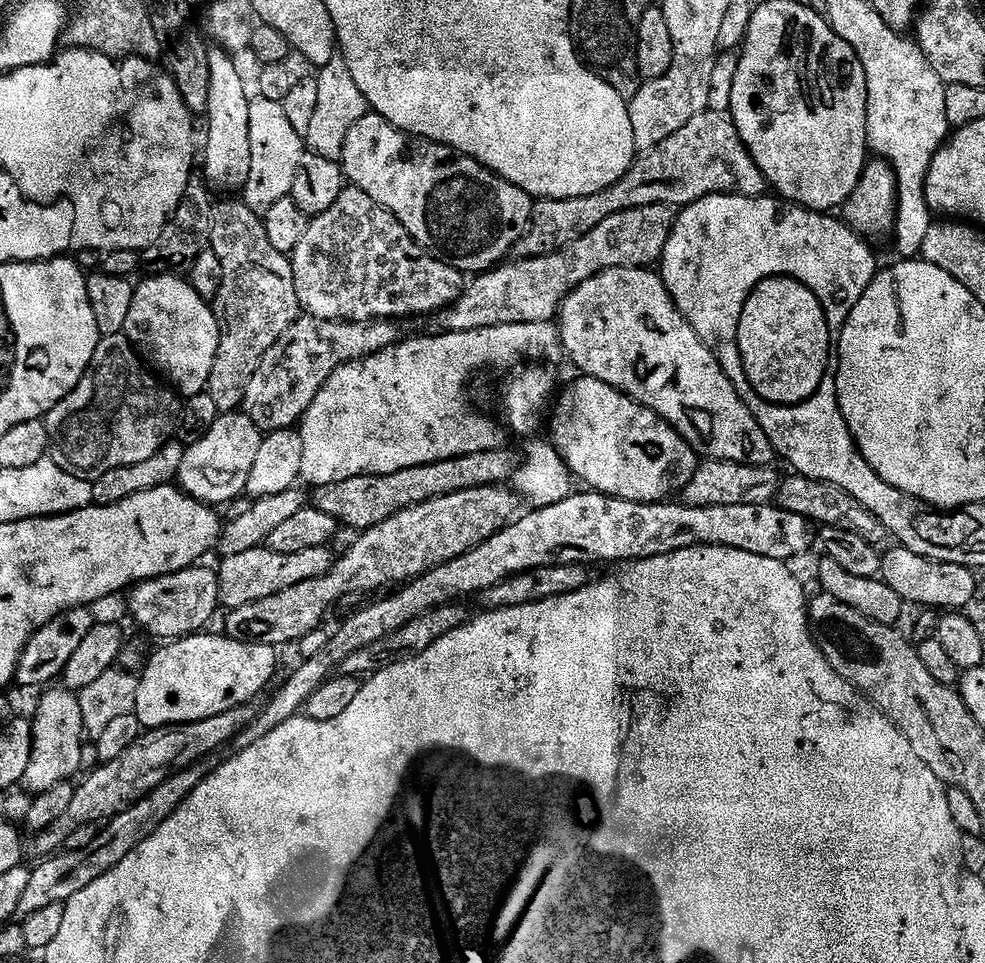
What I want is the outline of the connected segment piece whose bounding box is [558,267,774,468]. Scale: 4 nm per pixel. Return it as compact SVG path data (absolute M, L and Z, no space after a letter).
M642 267L611 268L600 272L564 299L558 313L558 325L562 352L580 367L583 375L598 378L630 399L637 400L643 408L651 408L696 453L755 468L773 463L774 449L762 426L758 426L734 390L730 378L726 378L714 353L700 341L700 335L676 309L676 303L670 298L664 281L655 271Z

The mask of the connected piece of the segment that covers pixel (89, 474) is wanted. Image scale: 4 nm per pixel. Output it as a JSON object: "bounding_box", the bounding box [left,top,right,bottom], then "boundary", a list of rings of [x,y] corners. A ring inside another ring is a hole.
{"bounding_box":[46,336,178,482],"boundary":[[[101,336],[94,350],[94,358],[78,386],[49,410],[46,417],[48,451],[50,458],[58,466],[62,466],[66,474],[74,474],[78,478],[94,482],[110,470],[134,466],[134,462],[146,462],[146,458],[153,456],[173,435],[178,424],[177,397],[149,371],[146,364],[144,369],[143,363],[145,361],[138,355],[127,336]]]}

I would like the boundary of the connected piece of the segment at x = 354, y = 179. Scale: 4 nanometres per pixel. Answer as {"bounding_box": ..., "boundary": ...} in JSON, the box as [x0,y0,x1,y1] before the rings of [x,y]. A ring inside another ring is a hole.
{"bounding_box":[342,111,534,274],"boundary":[[[373,111],[350,126],[350,134],[346,134],[344,143],[342,167],[351,187],[361,188],[387,212],[393,212],[400,225],[418,244],[465,274],[479,274],[497,267],[507,257],[504,255],[515,249],[532,222],[534,200],[521,188],[506,182],[501,176],[495,176],[487,168],[481,168],[477,160],[461,156],[445,144],[409,138]]]}

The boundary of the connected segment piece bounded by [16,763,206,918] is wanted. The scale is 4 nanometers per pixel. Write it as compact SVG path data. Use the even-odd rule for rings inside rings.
M199 763L175 772L169 780L156 787L150 795L144 796L137 804L130 806L124 812L119 812L107 821L97 831L94 842L90 842L90 846L73 852L64 850L59 854L41 859L40 865L37 868L33 867L30 871L30 882L26 886L25 893L22 894L22 900L18 902L16 916L23 918L34 914L34 910L64 904L70 898L74 898L74 894L78 894L78 890L86 890L86 886L90 886L90 882L102 878L102 874L106 874L114 866L118 866L118 862L122 862L122 858L126 858L126 854L130 854L147 836L152 835L154 830L158 830L158 826L162 826L162 822L166 822L166 818L170 818L170 814L174 814L174 810L180 803L199 786L200 781L206 775L204 767L203 763Z

